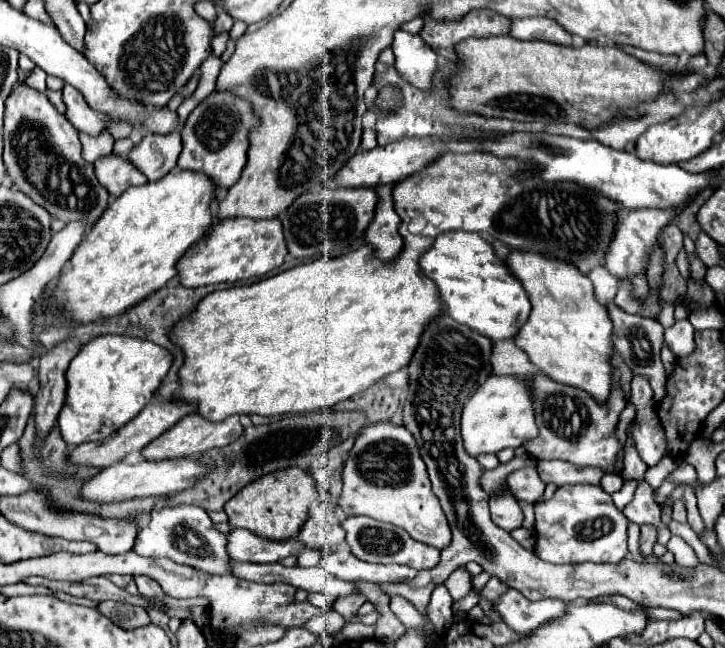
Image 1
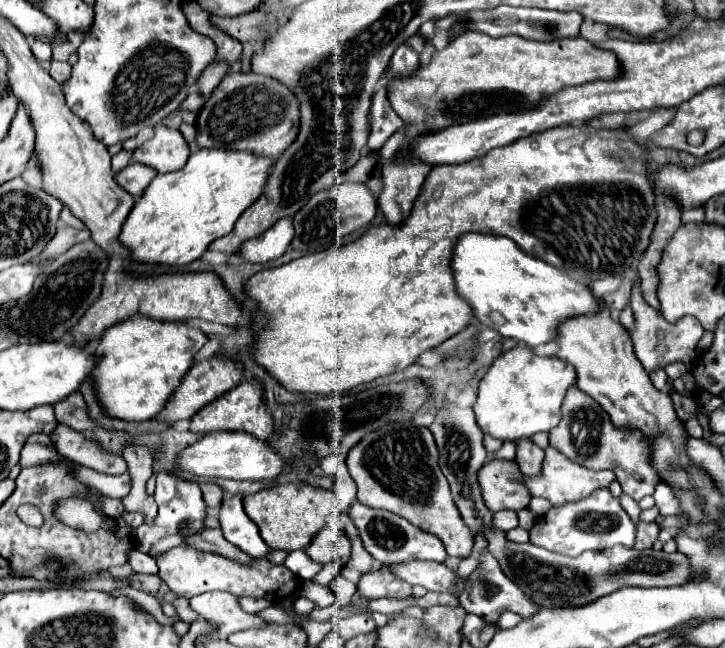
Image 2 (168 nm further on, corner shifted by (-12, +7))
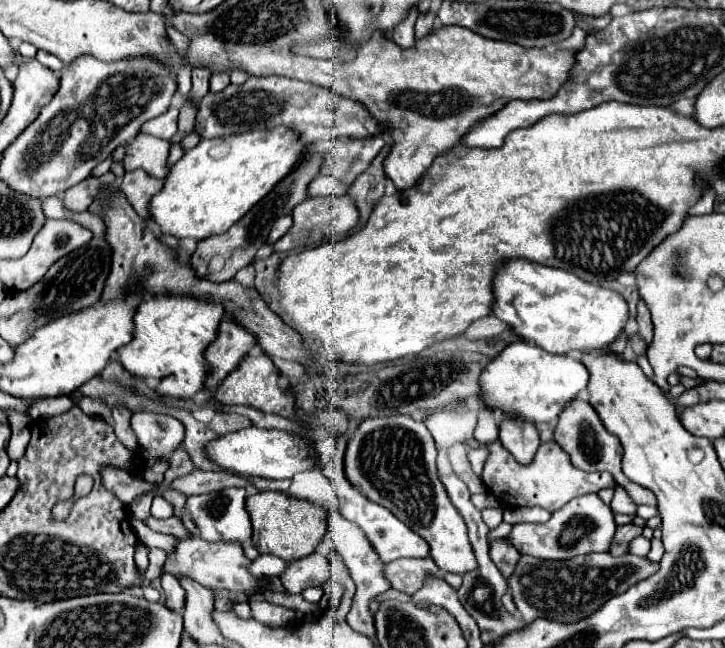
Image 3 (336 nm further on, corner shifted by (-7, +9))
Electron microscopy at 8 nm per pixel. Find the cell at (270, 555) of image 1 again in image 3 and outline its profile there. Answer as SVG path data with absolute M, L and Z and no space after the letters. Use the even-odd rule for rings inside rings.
M225 488L219 492L199 494L187 498L185 508L191 514L191 520L197 524L199 538L207 542L219 542L219 540L237 540L247 542L251 540L251 520L245 510L245 488Z

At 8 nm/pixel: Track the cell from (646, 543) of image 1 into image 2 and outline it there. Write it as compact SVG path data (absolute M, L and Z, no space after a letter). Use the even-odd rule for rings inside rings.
M640 522L638 524L638 536L636 536L636 550L644 550L644 548L652 548L654 542L658 540L660 534L660 526L656 522Z

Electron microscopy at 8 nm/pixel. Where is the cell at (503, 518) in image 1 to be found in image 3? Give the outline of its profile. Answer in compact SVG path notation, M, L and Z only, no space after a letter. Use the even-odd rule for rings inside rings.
M485 508L483 512L483 522L493 530L503 522L503 508Z

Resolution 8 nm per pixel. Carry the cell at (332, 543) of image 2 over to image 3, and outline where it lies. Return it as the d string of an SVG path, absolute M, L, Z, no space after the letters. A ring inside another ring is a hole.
M315 552L307 558L291 562L281 574L281 582L289 594L301 594L301 590L309 586L321 586L325 580L329 580L329 576L331 576L329 560Z

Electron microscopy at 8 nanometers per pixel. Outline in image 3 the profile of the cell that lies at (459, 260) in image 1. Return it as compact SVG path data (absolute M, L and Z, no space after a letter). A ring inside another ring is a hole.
M529 260L503 262L493 278L493 290L493 316L505 320L523 340L535 342L551 354L605 350L625 334L629 320L627 302L619 292L585 282L567 270L541 266Z

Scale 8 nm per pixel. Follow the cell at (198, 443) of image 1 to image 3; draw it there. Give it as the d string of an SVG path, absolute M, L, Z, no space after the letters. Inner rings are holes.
M263 354L263 356L245 356L241 360L241 366L237 366L233 372L227 374L227 378L223 380L223 384L219 386L219 390L215 392L217 402L225 404L225 406L233 406L233 404L249 404L255 406L263 412L275 412L281 414L285 418L293 418L295 414L295 394L289 388L281 388L279 386L279 370L273 364L273 360Z

